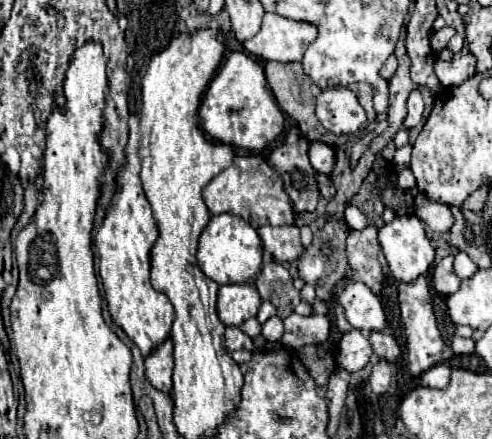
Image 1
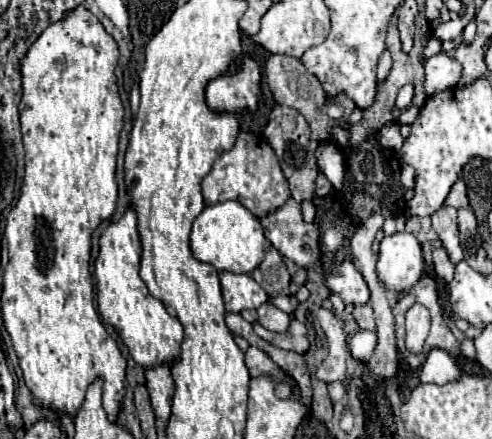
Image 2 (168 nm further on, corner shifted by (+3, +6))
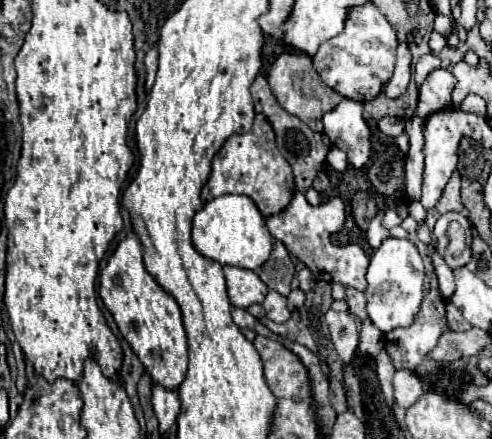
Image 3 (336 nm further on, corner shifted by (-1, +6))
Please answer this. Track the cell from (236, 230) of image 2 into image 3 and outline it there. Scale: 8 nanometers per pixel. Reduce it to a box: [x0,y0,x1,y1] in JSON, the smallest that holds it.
[192,195,272,269]

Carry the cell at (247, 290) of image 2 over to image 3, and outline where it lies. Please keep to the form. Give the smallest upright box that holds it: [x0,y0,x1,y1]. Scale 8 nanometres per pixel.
[224,265,268,309]

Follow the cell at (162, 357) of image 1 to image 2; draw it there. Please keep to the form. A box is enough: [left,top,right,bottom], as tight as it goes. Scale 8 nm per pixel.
[146,365,174,423]

